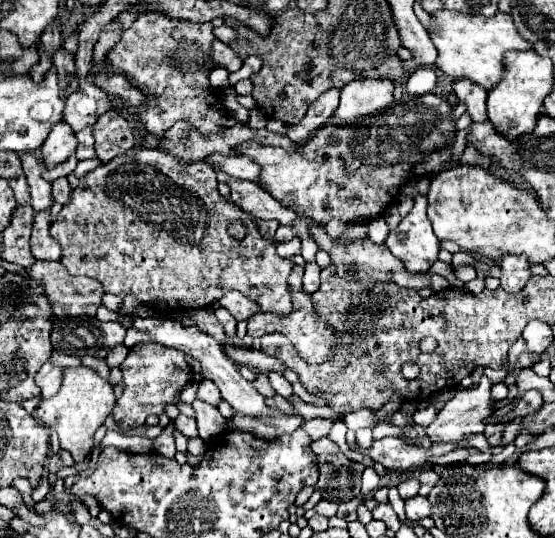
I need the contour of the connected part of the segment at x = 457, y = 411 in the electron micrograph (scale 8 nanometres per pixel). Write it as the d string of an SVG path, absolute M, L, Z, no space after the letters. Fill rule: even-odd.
M482 375L476 385L468 387L468 389L462 389L462 391L456 391L456 395L442 407L442 411L436 417L436 421L428 427L428 437L432 439L432 443L436 443L436 441L456 443L464 435L484 433L486 419L490 419L494 415L494 411L496 411L494 399L492 399L492 393L490 393L492 387L494 387L494 383L486 375Z

